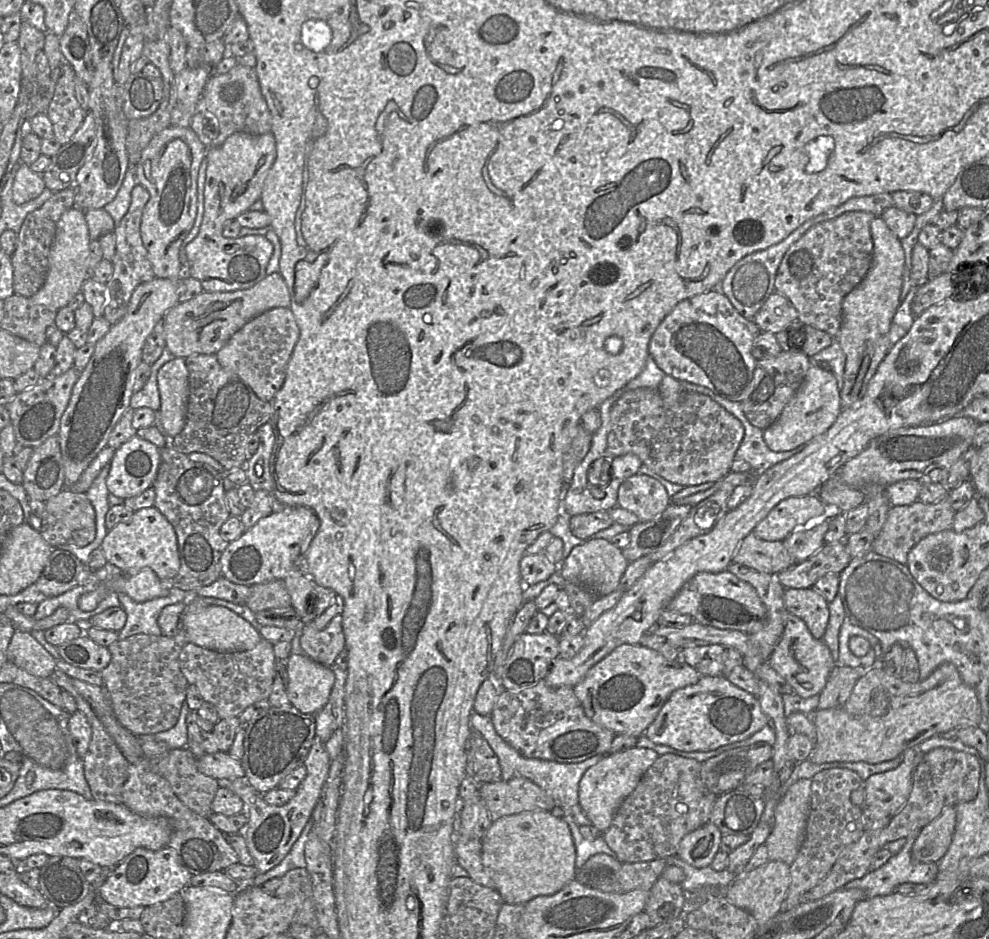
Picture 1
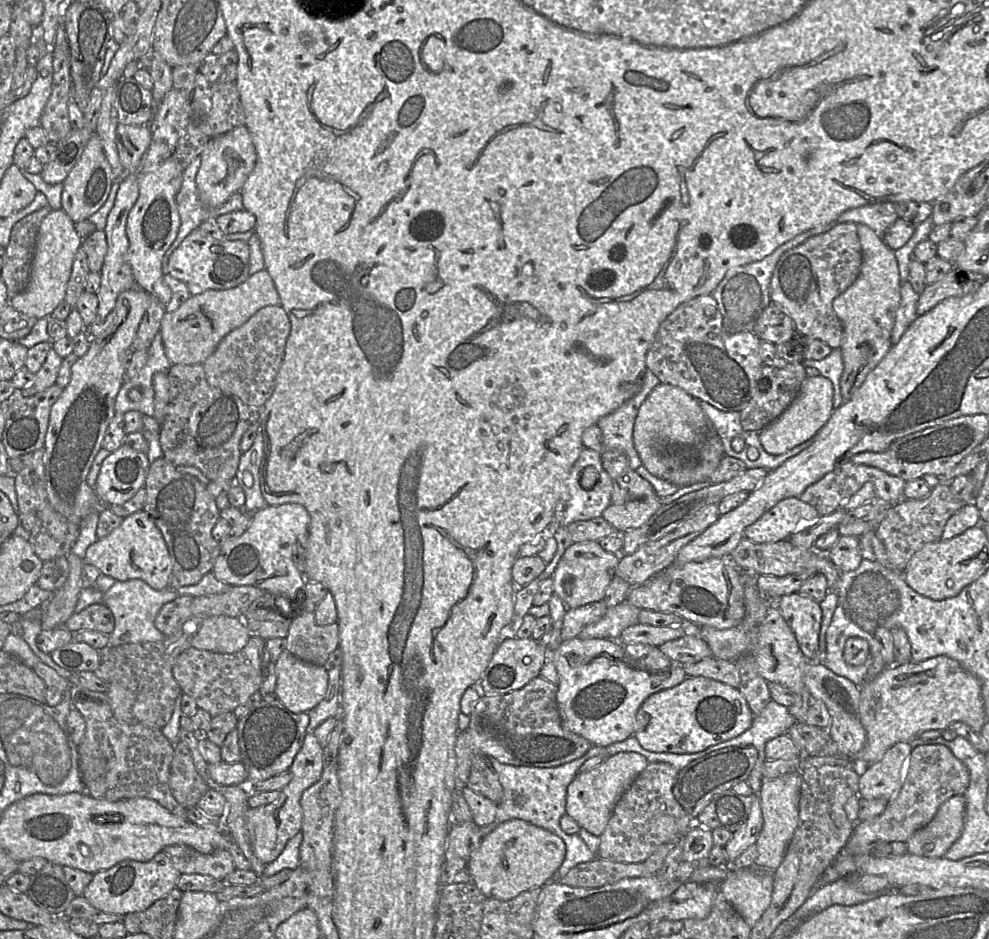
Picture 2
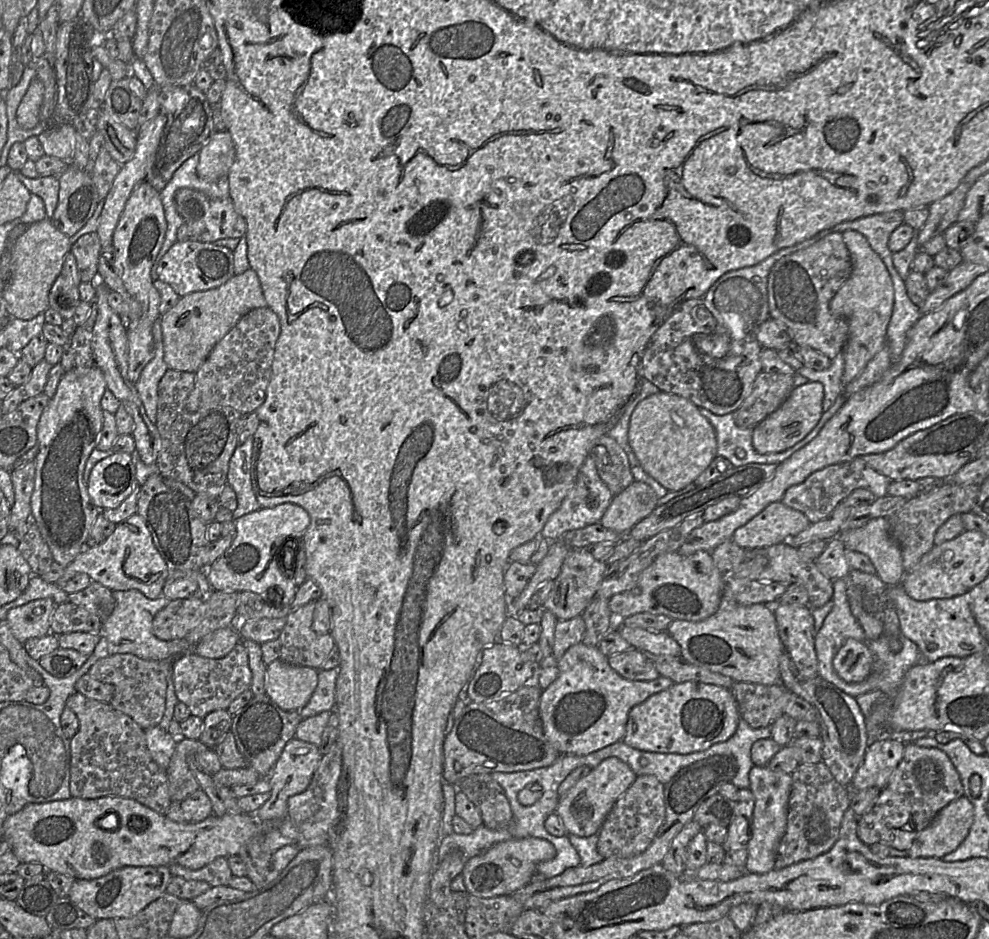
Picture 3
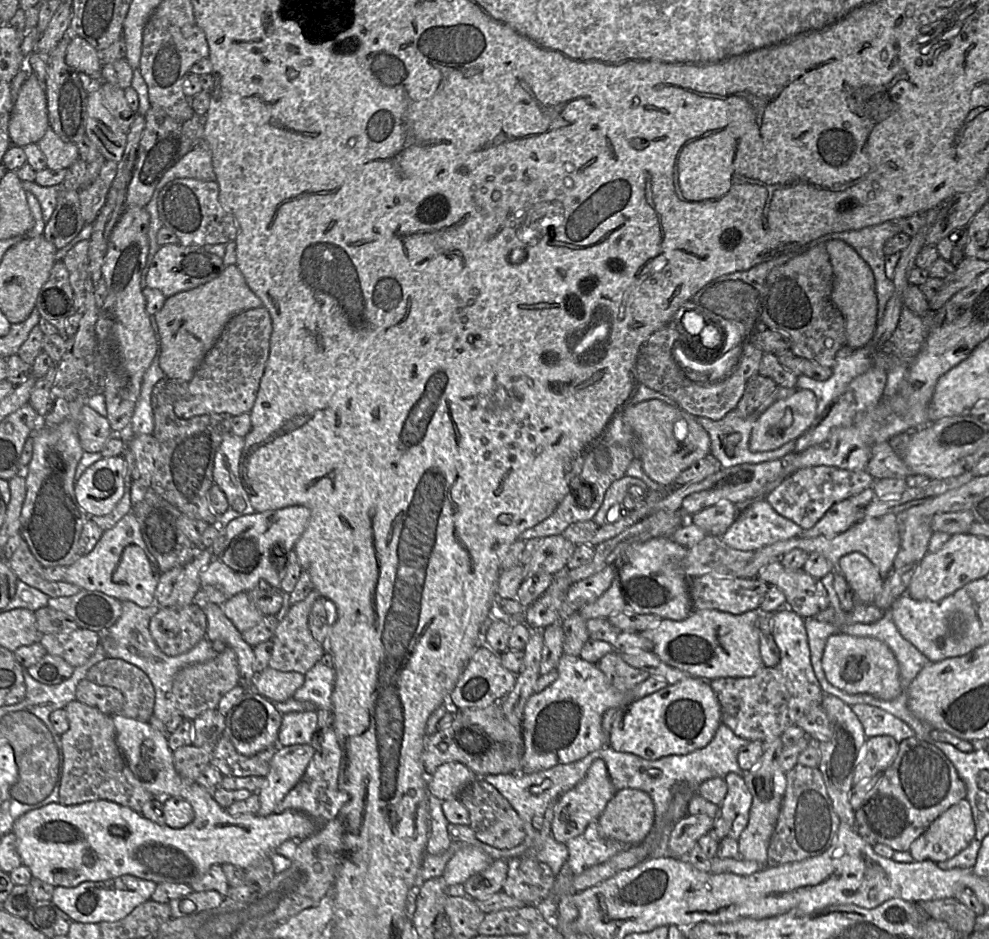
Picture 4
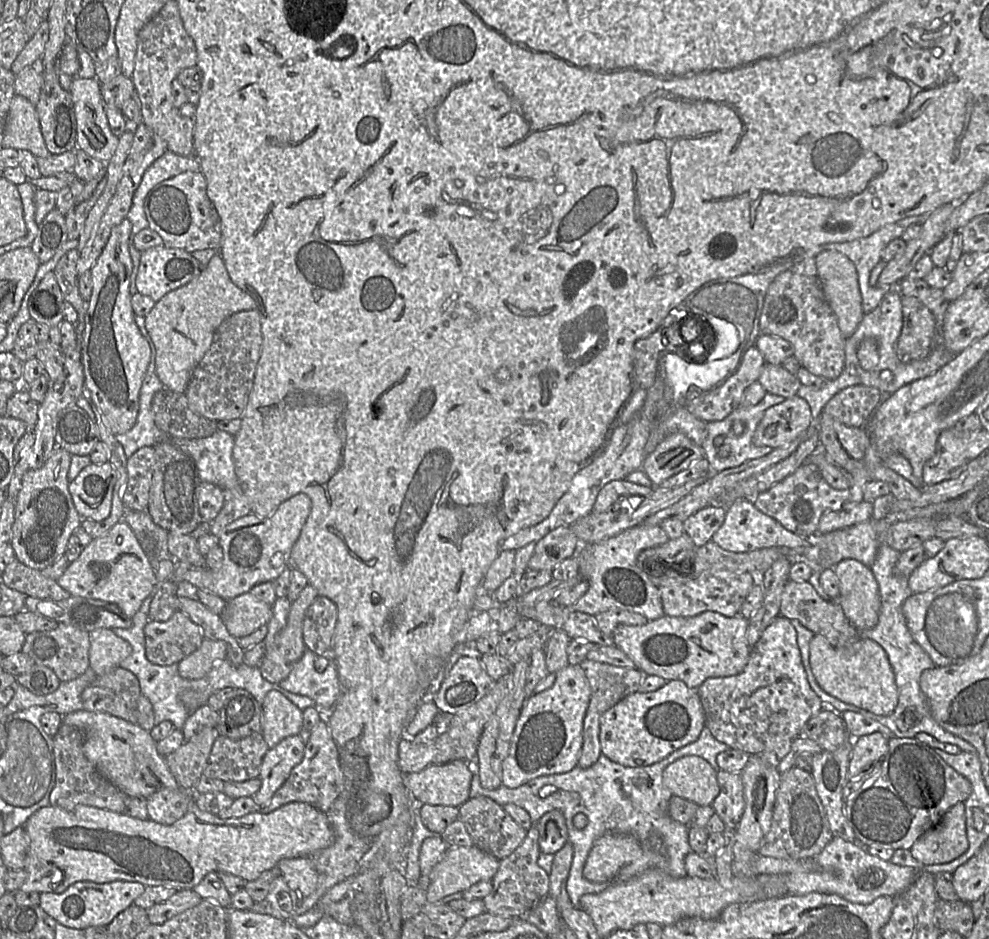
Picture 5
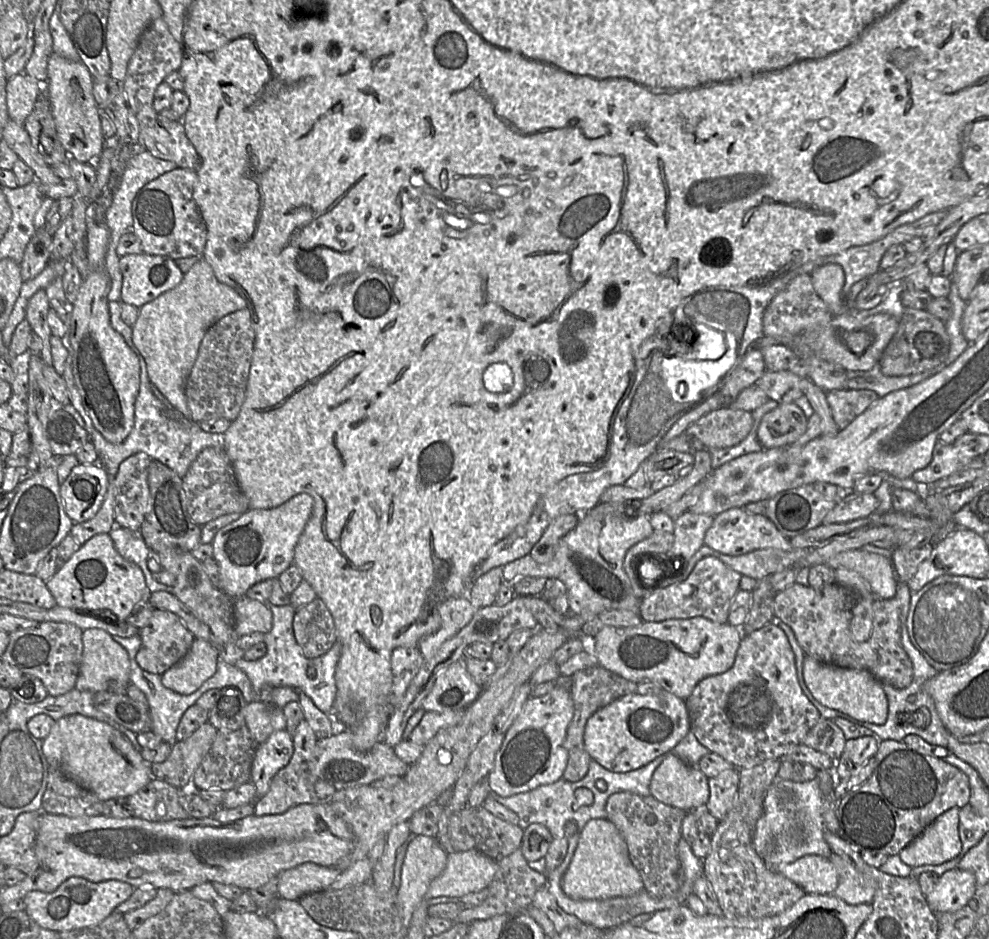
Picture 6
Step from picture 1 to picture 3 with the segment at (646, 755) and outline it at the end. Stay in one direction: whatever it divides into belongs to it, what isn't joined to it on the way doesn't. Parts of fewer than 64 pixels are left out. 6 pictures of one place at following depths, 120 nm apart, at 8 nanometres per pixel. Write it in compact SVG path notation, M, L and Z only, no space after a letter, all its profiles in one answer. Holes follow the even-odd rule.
M610 757L579 779L563 797L559 798L556 809L556 814L568 835L589 837L598 833L616 801L637 777L626 763L616 757Z

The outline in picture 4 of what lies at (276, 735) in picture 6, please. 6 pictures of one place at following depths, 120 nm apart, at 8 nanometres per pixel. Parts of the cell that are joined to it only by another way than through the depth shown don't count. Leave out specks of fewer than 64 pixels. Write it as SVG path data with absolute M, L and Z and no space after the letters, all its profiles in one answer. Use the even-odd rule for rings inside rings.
M310 744L276 747L264 787L255 793L260 801L258 815L274 813L276 806L300 781L314 753L315 748Z

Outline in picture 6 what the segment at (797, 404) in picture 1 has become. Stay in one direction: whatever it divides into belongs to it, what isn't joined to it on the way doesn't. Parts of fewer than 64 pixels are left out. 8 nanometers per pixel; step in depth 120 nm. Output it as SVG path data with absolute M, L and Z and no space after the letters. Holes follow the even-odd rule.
M794 402L779 404L762 417L757 438L764 449L785 448L803 435L807 423L805 413Z

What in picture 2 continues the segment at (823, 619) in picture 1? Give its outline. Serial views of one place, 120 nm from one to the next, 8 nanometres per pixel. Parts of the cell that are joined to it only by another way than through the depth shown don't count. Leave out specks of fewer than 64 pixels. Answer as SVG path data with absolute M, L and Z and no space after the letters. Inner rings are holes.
M797 592L781 597L776 606L793 631L804 656L810 662L817 661L822 621L820 604Z

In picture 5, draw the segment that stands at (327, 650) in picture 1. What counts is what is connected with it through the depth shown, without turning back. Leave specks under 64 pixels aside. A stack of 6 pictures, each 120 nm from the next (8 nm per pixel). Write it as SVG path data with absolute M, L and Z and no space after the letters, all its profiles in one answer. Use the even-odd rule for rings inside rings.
M307 584L291 603L286 625L275 635L271 645L266 646L258 668L269 683L279 684L287 678L294 663L303 656L306 650L303 620L307 608L317 596L315 588Z

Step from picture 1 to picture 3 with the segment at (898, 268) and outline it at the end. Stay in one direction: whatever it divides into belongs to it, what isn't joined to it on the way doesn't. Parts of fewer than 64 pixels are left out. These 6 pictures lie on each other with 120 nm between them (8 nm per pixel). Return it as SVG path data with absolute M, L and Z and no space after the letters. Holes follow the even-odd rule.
M853 230L843 232L842 236L850 254L852 271L830 301L830 311L844 318L849 326L848 339L843 349L845 370L842 382L845 386L852 382L886 345L887 327L894 305L894 288L885 264L872 250L867 239Z

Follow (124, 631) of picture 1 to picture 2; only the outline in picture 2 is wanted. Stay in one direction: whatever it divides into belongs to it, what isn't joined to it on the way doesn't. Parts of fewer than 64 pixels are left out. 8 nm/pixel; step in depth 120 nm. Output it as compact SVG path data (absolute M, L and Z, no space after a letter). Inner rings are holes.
M141 579L117 581L103 597L103 604L112 611L115 619L115 627L109 635L108 645L162 641L165 636L155 627L156 615L165 604L172 602L178 596L175 589L168 587L155 590Z

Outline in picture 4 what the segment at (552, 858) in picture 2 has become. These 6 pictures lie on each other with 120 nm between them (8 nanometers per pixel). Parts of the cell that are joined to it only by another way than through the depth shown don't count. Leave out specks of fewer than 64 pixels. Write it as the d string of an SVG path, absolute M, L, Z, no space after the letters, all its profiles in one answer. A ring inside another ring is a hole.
M495 859L487 869L472 875L463 883L466 896L480 900L501 892L507 871L507 860Z

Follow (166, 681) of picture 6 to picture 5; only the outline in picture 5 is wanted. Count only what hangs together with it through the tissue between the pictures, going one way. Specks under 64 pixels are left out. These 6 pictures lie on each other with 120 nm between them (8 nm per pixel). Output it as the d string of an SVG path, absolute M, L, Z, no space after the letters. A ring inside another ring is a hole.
M204 638L196 651L177 663L178 673L185 679L201 679L209 673L215 663L225 658L224 641Z

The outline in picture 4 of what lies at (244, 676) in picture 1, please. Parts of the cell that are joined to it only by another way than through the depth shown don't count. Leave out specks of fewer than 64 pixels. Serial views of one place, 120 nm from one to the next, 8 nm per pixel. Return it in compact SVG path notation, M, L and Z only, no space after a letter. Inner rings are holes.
M226 647L216 657L202 663L190 664L176 673L172 686L173 703L185 720L193 721L204 711L217 709L221 698L237 685L239 685L237 657L231 648Z

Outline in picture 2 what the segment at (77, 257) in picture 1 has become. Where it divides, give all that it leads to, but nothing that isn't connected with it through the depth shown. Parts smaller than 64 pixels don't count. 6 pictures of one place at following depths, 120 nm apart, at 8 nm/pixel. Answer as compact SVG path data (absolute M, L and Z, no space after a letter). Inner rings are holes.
M63 210L51 211L38 231L29 283L23 292L11 297L8 303L30 317L51 317L55 308L64 301L73 261L82 240L75 230L75 223Z

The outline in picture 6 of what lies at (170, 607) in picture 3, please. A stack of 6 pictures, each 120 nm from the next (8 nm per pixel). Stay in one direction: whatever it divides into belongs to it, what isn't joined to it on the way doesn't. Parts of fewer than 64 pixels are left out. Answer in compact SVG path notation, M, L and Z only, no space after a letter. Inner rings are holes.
M155 609L149 623L139 630L141 647L136 655L139 666L153 674L163 674L177 664L190 650L195 637L183 621L167 610Z

